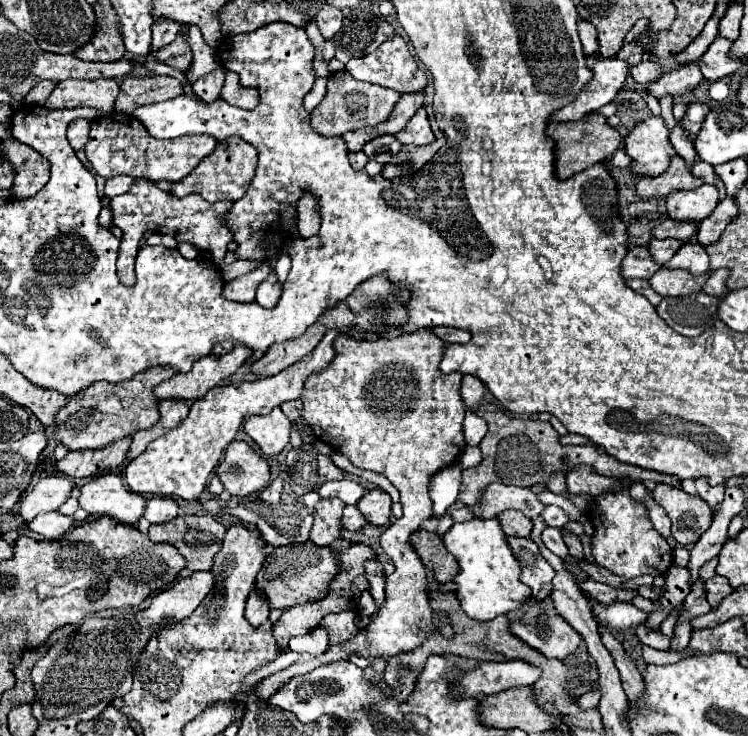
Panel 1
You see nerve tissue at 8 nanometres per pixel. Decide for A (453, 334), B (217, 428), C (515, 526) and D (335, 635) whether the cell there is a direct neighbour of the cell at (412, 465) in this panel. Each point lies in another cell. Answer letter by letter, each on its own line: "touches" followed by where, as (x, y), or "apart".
A: touches (436, 336)
B: touches (323, 367)
C: apart
D: touches (345, 641)

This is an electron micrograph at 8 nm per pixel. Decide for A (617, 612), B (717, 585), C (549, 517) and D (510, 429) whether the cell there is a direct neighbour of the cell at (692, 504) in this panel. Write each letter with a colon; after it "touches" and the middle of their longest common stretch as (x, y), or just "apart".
A: apart
B: apart
C: apart
D: touches (668, 484)

